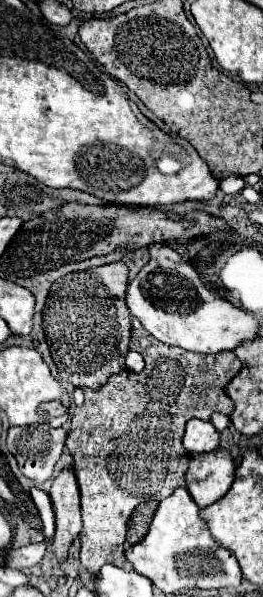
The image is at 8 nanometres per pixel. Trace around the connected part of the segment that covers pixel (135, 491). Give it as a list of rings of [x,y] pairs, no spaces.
[[[133,320],[131,348],[145,358],[145,368],[139,374],[125,372],[125,370],[113,374],[107,380],[107,384],[103,384],[99,390],[85,388],[85,402],[75,408],[71,418],[71,430],[65,442],[73,458],[73,472],[81,492],[81,512],[83,512],[83,530],[79,534],[81,564],[91,574],[97,574],[103,564],[117,564],[125,570],[131,568],[123,550],[127,520],[131,512],[141,502],[163,500],[175,488],[185,486],[183,474],[189,462],[189,454],[181,444],[185,424],[191,418],[209,420],[213,412],[221,412],[229,416],[233,412],[233,402],[227,396],[225,386],[241,372],[241,362],[233,352],[219,352],[219,354],[185,352],[155,340],[151,334],[147,334],[147,330],[137,320]]]

